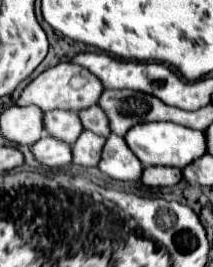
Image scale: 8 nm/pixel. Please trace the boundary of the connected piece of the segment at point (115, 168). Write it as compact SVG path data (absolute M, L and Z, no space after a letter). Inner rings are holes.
M118 135L106 137L98 169L116 181L138 181L142 173L142 163L126 147L126 141Z

